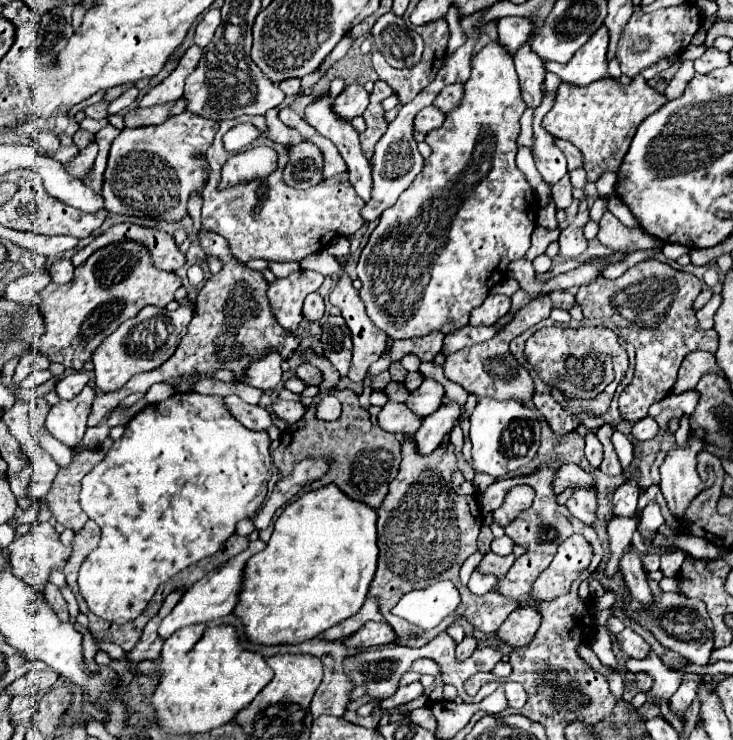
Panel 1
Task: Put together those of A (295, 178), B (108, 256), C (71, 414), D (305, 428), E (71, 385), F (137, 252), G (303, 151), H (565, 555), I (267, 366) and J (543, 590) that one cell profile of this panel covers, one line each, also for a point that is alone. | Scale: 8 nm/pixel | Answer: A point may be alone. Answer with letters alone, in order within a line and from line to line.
A G
B F
C
D
E
H J
I

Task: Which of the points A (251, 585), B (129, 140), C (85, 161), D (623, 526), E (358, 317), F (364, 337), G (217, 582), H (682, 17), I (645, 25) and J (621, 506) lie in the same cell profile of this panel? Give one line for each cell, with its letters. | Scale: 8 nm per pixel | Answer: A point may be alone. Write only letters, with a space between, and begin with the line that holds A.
A
B
C
D
E F
G
H I
J

